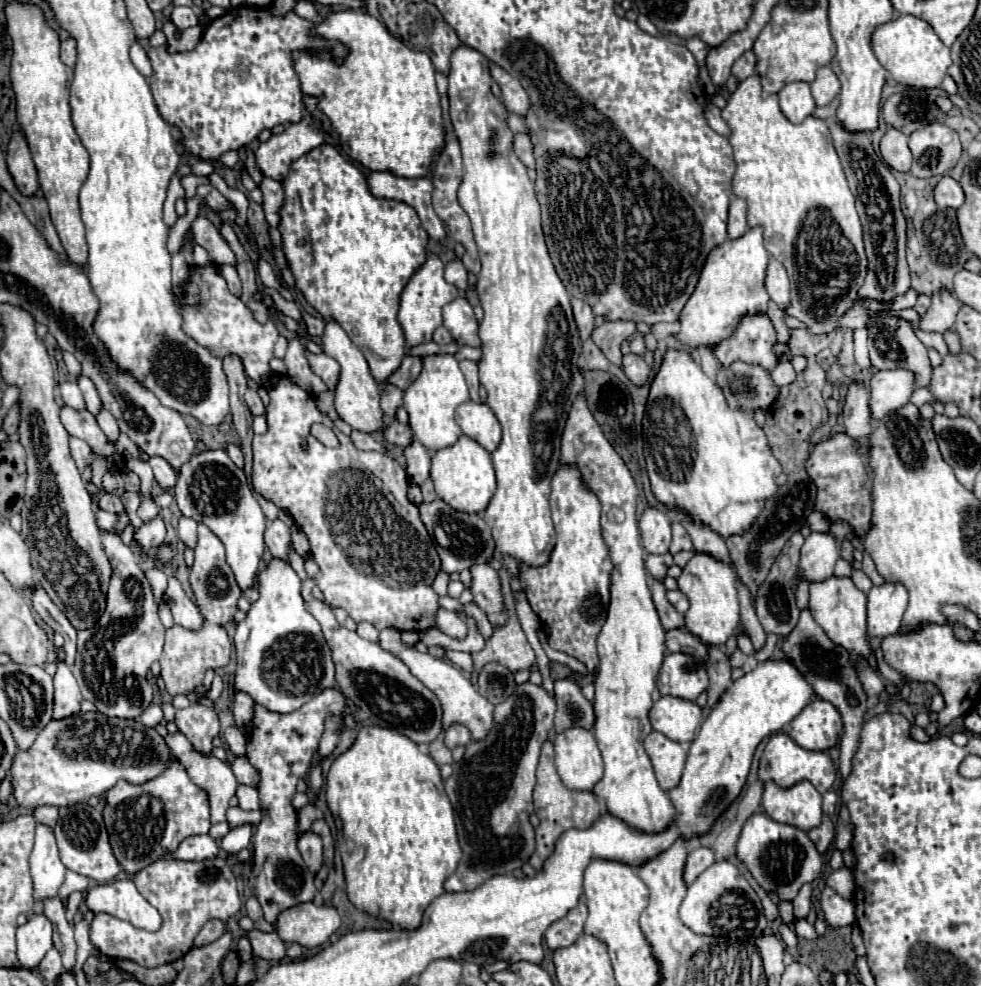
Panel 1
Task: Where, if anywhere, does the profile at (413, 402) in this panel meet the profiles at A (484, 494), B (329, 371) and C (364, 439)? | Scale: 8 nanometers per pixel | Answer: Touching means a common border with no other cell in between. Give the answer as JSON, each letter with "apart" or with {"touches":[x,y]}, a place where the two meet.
{"A":{"touches":[448,446]},"B":"apart","C":"apart"}

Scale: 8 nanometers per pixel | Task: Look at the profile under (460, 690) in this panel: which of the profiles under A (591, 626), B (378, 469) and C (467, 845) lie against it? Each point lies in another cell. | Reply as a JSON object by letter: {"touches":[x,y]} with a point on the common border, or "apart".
{"A":"apart","B":{"touches":[392,628]},"C":{"touches":[489,728]}}

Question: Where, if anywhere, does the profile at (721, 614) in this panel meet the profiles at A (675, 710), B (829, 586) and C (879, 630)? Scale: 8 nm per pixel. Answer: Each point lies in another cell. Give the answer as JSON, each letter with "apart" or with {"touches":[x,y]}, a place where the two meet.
{"A":"apart","B":"apart","C":"apart"}

